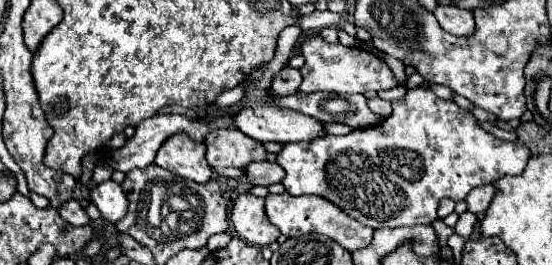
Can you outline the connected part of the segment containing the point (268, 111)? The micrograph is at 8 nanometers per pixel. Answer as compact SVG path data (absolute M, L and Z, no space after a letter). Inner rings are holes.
M294 24L294 26L286 26L280 36L278 36L278 46L276 46L276 54L274 60L270 60L270 64L262 64L262 68L254 68L254 72L244 80L246 88L244 88L244 98L242 98L242 106L240 110L232 116L232 124L242 130L246 136L258 140L258 142L304 142L304 140L314 140L318 136L324 136L322 124L306 114L300 114L296 110L286 110L286 108L278 108L272 100L272 94L268 94L268 82L272 82L272 76L276 76L288 62L298 38L300 38L302 30Z

